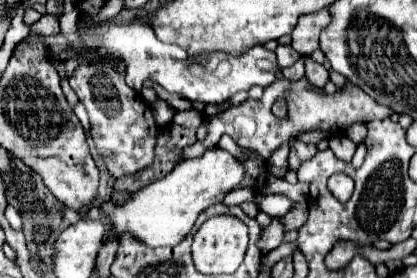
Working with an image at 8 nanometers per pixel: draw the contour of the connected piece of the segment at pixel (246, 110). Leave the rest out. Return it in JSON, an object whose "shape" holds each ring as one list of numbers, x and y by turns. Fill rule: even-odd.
{"shape":[[282,76,282,78,274,80,264,90,260,100,248,98,240,106,226,108,220,114,214,114,212,118,208,118,208,136,206,136,206,140,204,142,196,142,194,146,188,146,184,150,184,158,202,156,204,150,214,148,218,144,222,134,228,134,228,136,232,136,236,140,238,146,254,150,266,160,282,144,298,140,298,136,302,132,312,132,312,130,330,132,332,130,332,134,344,134,356,122,366,124,370,120,390,118,392,114,396,114,392,108,384,108,374,98,366,96,366,92,362,92,360,88,354,88,354,84,350,84,350,80,346,80,346,86,338,88,334,94,326,94,326,92,318,90,316,86,312,86,306,78,300,78,300,80,292,82,292,80],[286,92,290,92,290,96,288,96,288,116,286,118,276,118,270,108,276,102,276,98,286,94]]}

